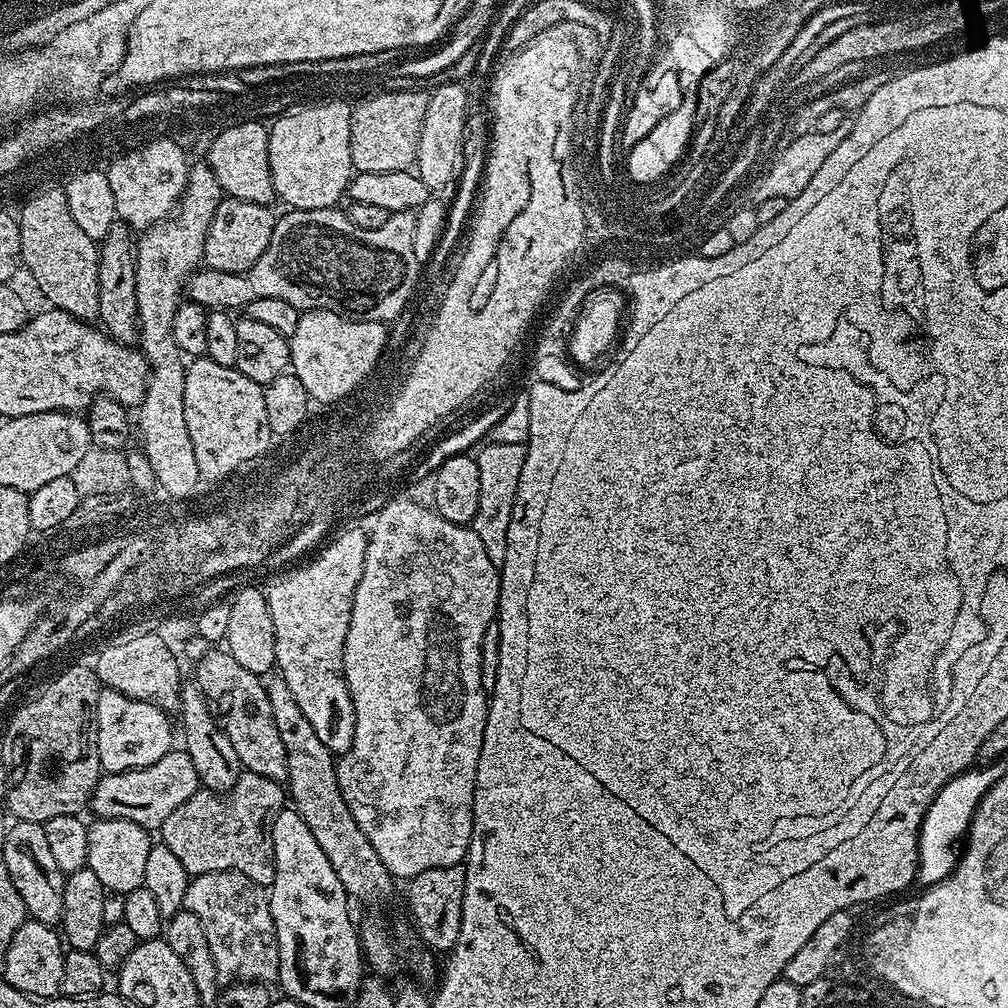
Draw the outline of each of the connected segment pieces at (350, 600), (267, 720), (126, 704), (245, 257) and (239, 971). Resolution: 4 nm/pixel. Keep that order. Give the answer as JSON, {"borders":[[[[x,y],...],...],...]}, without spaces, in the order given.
{"borders":[[[[348,528],[340,532],[320,553],[316,560],[296,568],[285,574],[281,580],[267,585],[266,595],[270,614],[274,622],[276,635],[276,668],[286,686],[290,686],[290,694],[294,694],[294,702],[306,714],[310,726],[314,726],[322,746],[326,746],[333,754],[343,754],[352,744],[354,736],[354,702],[350,698],[348,683],[344,677],[344,647],[346,646],[346,630],[350,630],[350,614],[354,606],[354,590],[358,590],[358,582],[362,578],[362,566],[366,562],[366,546],[368,532],[360,528]]],[[[222,648],[209,649],[196,668],[196,683],[204,692],[204,696],[215,706],[219,715],[228,714],[223,716],[222,722],[234,751],[238,753],[241,769],[262,774],[262,778],[287,781],[286,749],[282,747],[282,738],[278,726],[275,725],[274,710],[271,709],[267,685],[263,679],[239,665],[233,656]]],[[[101,691],[96,707],[94,743],[98,750],[100,767],[105,773],[129,772],[158,762],[167,752],[173,751],[172,724],[169,713],[156,704],[135,700],[122,692]]],[[[224,198],[219,201],[208,224],[208,234],[204,238],[203,263],[216,271],[246,273],[262,258],[270,238],[274,234],[277,217],[267,204],[255,204],[245,200]]],[[[209,869],[206,870],[202,875],[195,876],[189,881],[186,895],[183,900],[183,909],[190,910],[196,914],[196,917],[199,918],[202,926],[204,927],[206,940],[210,946],[210,952],[212,954],[212,958],[214,958],[221,985],[227,986],[231,983],[235,983],[237,980],[242,982],[270,984],[270,981],[273,983],[279,979],[280,959],[278,958],[277,932],[274,930],[273,915],[270,914],[268,892],[263,885],[260,885],[254,882],[252,879],[247,878],[246,875],[242,874],[240,871],[218,871],[216,869]]]]}

